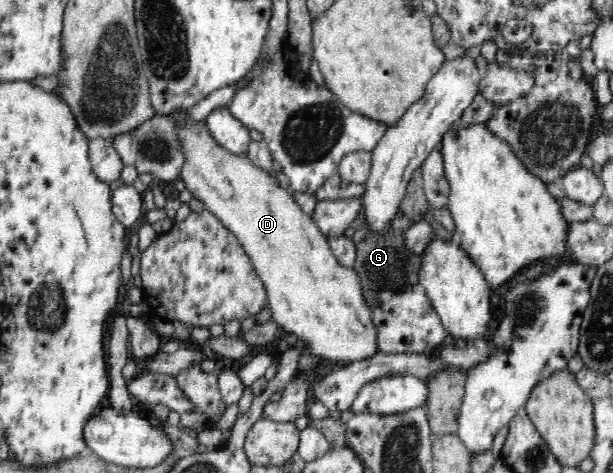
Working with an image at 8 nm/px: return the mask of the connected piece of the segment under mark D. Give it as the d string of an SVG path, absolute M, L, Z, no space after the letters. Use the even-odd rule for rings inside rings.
M173 109L165 113L165 117L171 117L175 123L173 131L185 159L177 178L183 181L192 198L203 202L207 211L216 215L240 242L266 287L272 319L281 327L281 332L295 334L306 342L310 353L340 367L373 357L378 352L376 326L372 323L372 307L364 299L360 276L353 268L339 265L326 236L312 217L303 212L291 192L280 187L275 176L259 168L248 156L238 156L223 149L211 136L206 121L192 120L188 110Z

